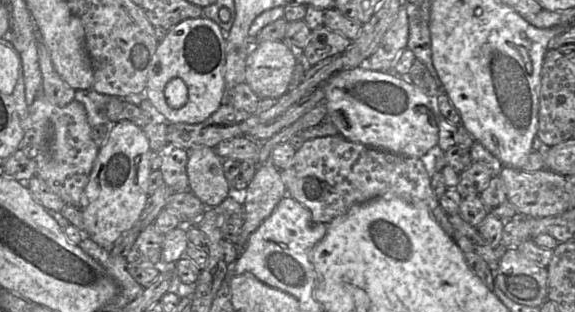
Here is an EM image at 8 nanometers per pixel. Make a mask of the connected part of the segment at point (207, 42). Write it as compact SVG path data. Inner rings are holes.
M205 17L186 19L171 28L165 39L158 44L154 58L153 67L147 77L144 90L146 99L158 111L167 123L199 124L207 120L218 110L225 98L224 67L226 56L226 33L212 20ZM179 78L183 80L188 89L188 100L181 108L174 109L167 104L164 90L168 82Z

